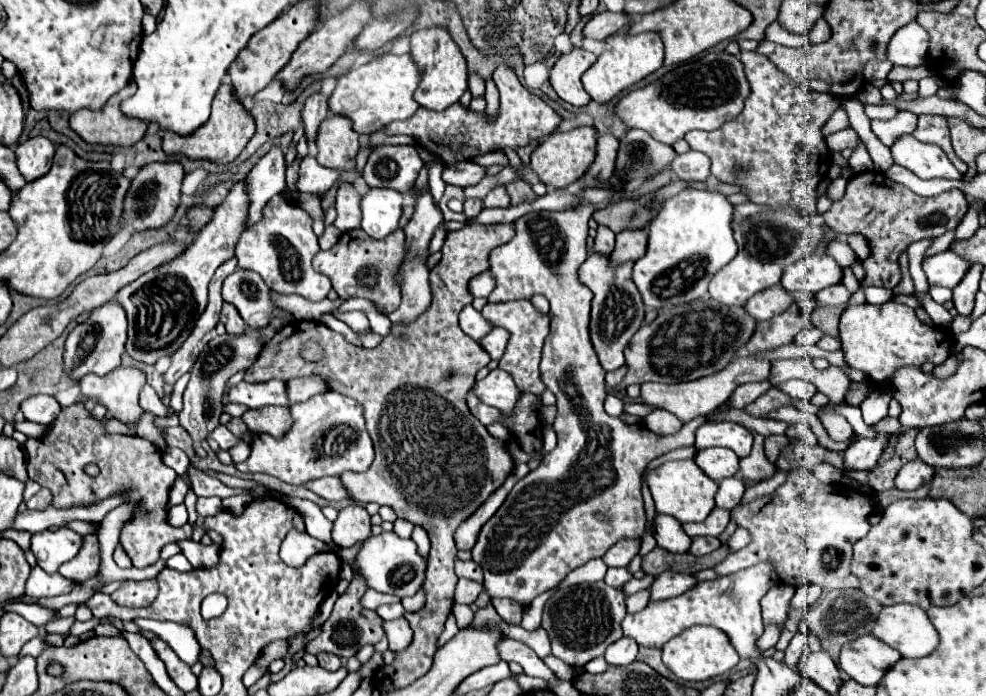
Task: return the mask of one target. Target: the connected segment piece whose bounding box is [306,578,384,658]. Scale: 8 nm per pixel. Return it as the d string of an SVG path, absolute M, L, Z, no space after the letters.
M354 578L350 582L350 588L346 590L346 594L342 594L336 604L334 604L334 610L332 610L332 616L322 624L322 630L320 634L308 642L306 646L306 652L310 654L318 654L318 652L332 652L336 656L344 656L344 658L350 658L354 656L362 646L366 644L376 644L382 636L384 636L384 620L374 612L374 610L366 610L360 606L360 596L364 594L366 586L364 586L364 580L360 578Z

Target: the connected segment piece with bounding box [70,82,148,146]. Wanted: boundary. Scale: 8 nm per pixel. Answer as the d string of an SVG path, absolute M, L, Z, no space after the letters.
M134 82L112 96L106 102L104 110L78 110L72 114L70 128L88 144L134 146L138 140L142 140L148 126L144 126L144 122L132 122L132 118L124 118L124 114L120 114L120 102L132 94Z

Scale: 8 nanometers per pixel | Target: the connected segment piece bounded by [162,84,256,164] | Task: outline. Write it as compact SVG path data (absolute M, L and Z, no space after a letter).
M222 84L214 96L210 120L204 126L200 126L200 130L190 134L188 138L180 138L178 134L166 132L162 140L162 150L166 154L184 154L190 160L210 160L214 164L228 164L228 162L234 162L238 154L246 148L248 140L254 134L254 128L256 126L252 122L252 116L244 110L242 104L234 100L230 84Z

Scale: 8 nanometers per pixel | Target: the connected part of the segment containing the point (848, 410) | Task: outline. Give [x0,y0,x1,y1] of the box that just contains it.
[838,402,876,438]

